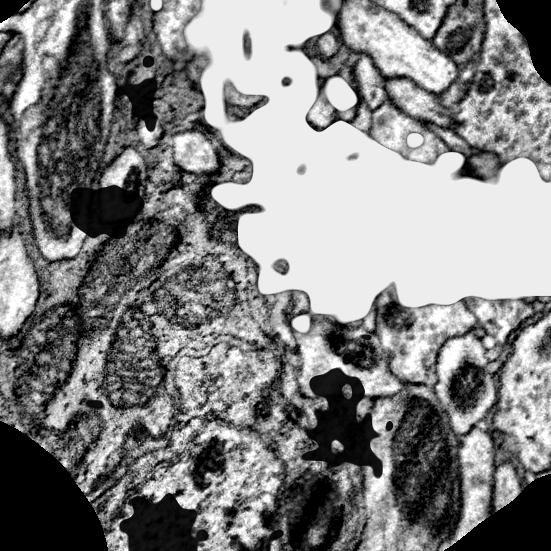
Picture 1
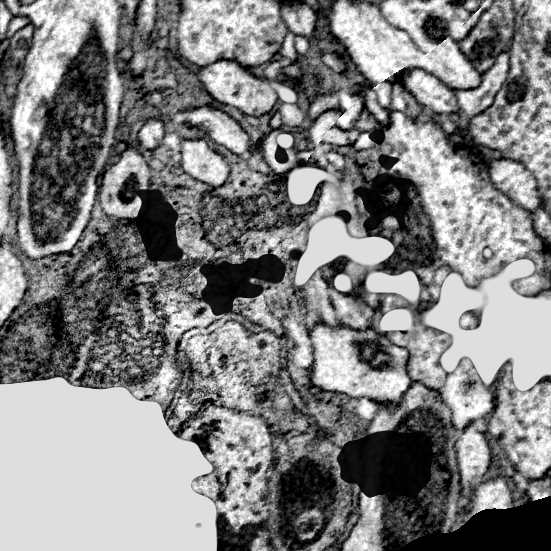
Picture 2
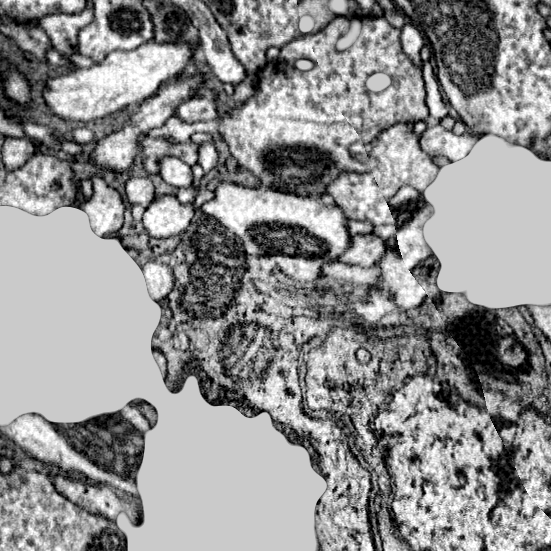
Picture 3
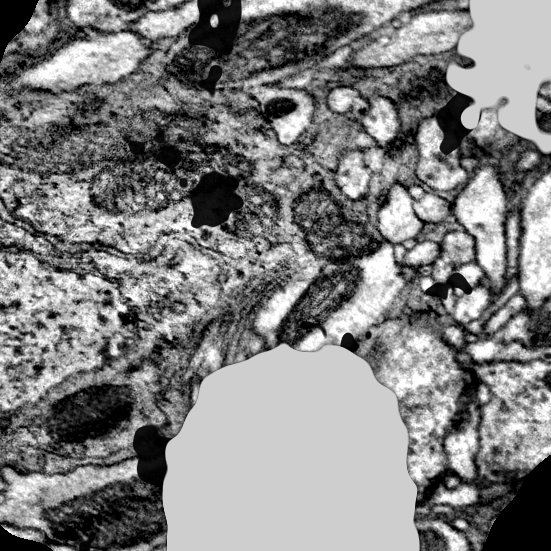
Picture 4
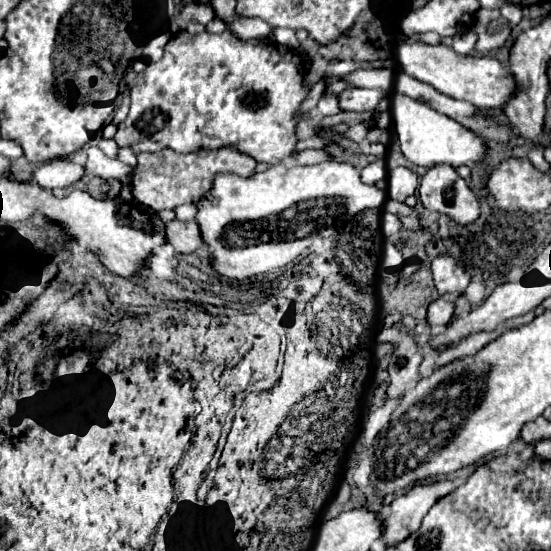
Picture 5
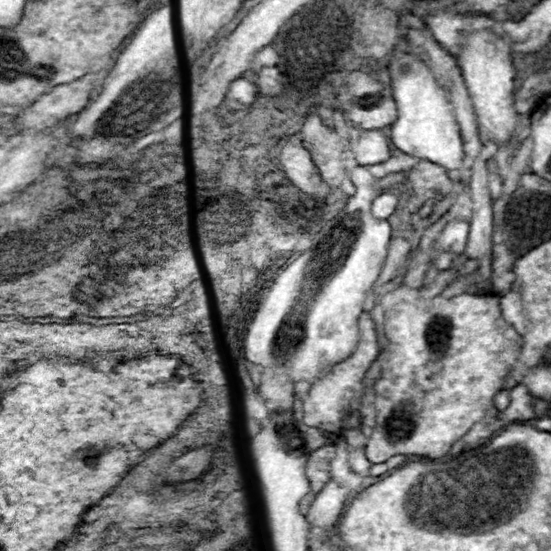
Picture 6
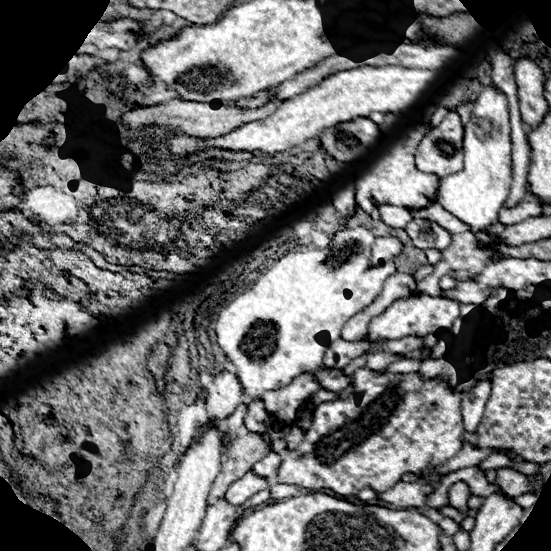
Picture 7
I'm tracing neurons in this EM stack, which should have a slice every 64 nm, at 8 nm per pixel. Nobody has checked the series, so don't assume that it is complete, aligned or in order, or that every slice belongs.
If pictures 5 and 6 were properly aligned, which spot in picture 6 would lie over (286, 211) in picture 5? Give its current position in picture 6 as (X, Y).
(327, 282)

